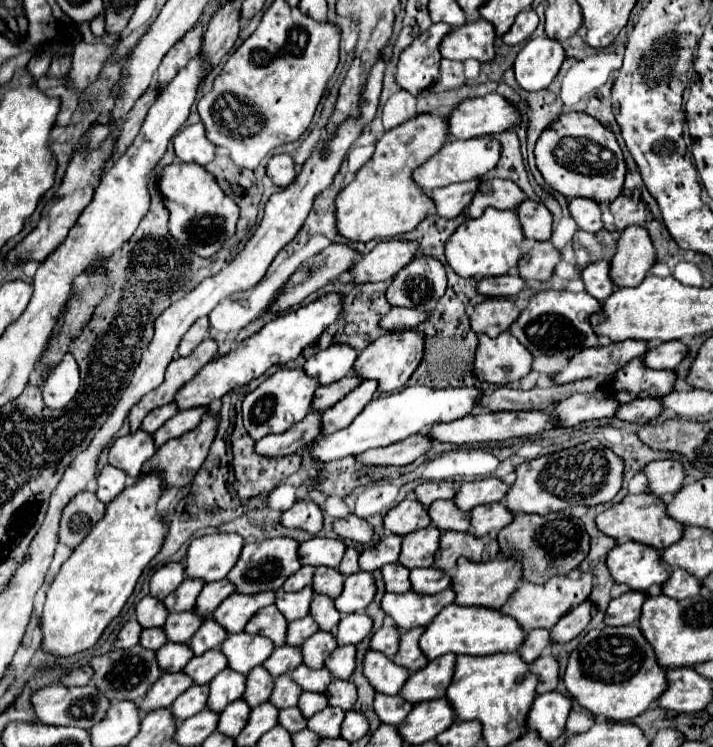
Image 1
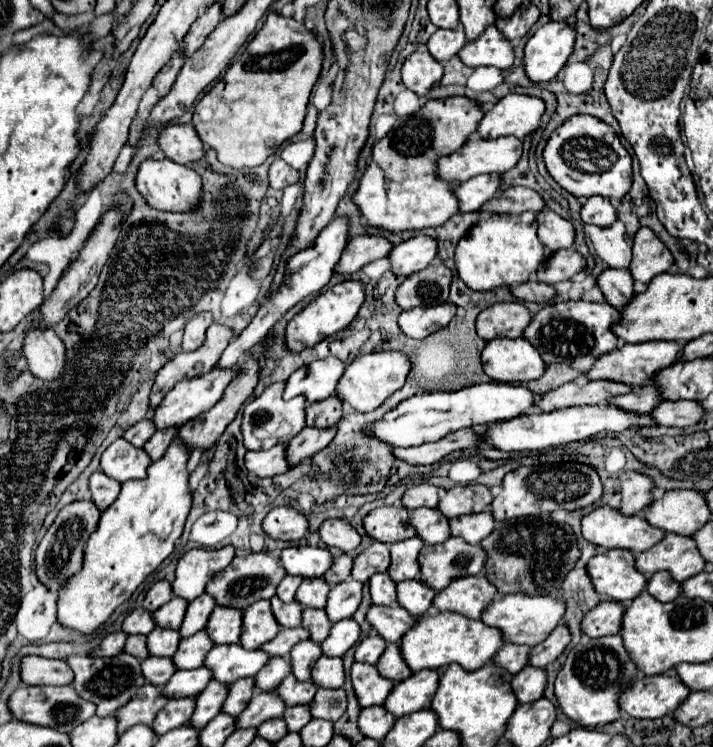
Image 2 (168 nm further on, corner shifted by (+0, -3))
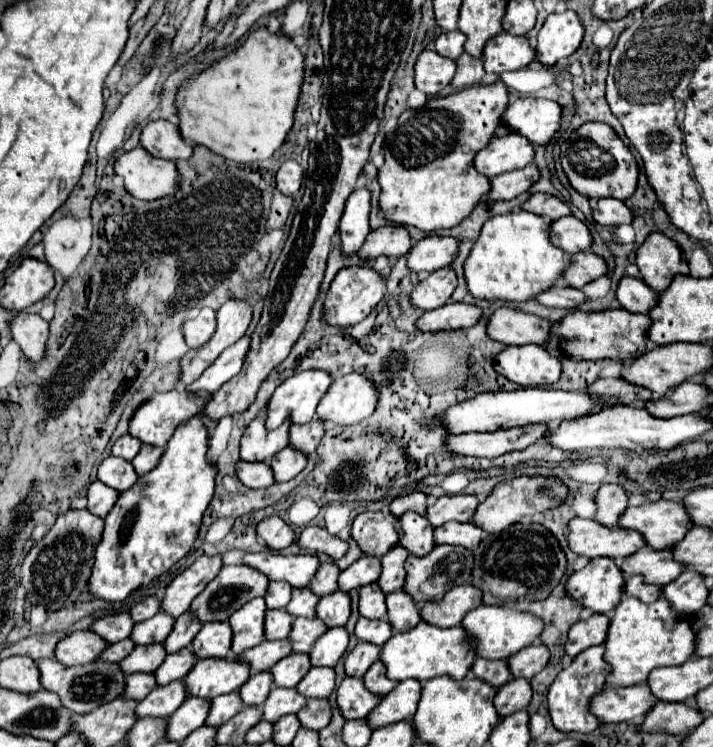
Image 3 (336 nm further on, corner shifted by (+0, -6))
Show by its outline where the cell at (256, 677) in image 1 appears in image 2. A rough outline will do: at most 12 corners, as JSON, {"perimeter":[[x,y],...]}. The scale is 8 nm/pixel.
{"perimeter":[[252,678],[234,682],[222,712],[240,716],[254,694]]}

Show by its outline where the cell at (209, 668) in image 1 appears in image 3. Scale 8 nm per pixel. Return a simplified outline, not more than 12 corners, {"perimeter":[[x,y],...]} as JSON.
{"perimeter":[[184,681],[156,687],[138,717],[170,717],[188,699]]}

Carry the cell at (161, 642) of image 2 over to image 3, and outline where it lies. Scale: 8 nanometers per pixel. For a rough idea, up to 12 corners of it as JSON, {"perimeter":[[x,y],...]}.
{"perimeter":[[162,643],[138,645],[120,663],[126,675],[152,673],[164,659]]}

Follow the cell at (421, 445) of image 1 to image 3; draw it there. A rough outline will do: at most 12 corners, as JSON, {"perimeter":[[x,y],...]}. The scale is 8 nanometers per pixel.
{"perimeter":[[546,425],[448,437],[452,455],[500,457],[526,449]]}

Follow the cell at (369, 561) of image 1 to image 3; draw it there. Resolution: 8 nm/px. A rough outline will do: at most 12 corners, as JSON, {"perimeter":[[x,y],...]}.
{"perimeter":[[364,555],[338,577],[342,591],[376,583],[382,563]]}

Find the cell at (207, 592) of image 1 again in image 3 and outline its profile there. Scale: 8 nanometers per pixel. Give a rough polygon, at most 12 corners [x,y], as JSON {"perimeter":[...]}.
{"perimeter":[[192,611],[176,619],[164,641],[168,653],[190,647],[202,623]]}

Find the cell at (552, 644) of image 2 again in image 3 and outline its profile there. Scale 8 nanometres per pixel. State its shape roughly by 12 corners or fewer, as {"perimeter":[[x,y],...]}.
{"perimeter":[[544,643],[524,647],[510,657],[512,677],[532,679],[546,667]]}

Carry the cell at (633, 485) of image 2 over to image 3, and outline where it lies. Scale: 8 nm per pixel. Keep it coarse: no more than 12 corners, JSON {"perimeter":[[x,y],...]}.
{"perimeter":[[618,483],[600,487],[594,519],[612,527],[628,509],[628,491]]}

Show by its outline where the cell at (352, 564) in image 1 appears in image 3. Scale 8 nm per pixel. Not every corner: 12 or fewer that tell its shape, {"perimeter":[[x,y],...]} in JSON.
{"perimeter":[[324,563],[310,589],[320,597],[338,591],[340,569]]}

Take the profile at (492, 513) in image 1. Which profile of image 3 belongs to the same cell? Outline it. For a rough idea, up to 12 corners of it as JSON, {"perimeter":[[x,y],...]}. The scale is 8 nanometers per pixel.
{"perimeter":[[448,521],[436,527],[436,545],[476,549],[482,529]]}

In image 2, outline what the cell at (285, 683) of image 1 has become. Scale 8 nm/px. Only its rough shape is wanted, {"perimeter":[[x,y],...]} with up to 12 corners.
{"perimeter":[[256,692],[236,728],[280,718],[286,704],[276,692]]}

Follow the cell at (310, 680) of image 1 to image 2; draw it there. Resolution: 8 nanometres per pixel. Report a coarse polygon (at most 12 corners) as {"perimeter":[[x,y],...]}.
{"perimeter":[[288,674],[276,688],[286,706],[310,704],[318,686]]}

